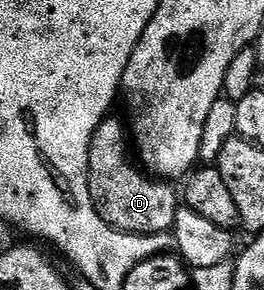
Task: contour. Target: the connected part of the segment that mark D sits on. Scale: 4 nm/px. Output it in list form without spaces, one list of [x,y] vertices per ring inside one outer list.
[[[116,115],[106,117],[104,121],[99,123],[99,127],[91,139],[91,147],[89,148],[89,194],[91,195],[91,203],[97,214],[105,220],[106,226],[110,230],[118,229],[121,235],[155,237],[168,234],[175,223],[175,215],[179,208],[178,190],[176,193],[169,186],[172,184],[168,180],[158,179],[146,172],[144,168],[139,167],[138,162],[131,156],[131,141],[127,136],[127,125],[124,120],[122,121]]]

